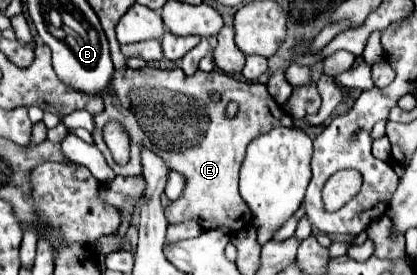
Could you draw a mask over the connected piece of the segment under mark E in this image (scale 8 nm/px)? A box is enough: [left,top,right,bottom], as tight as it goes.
[93,65,295,235]

